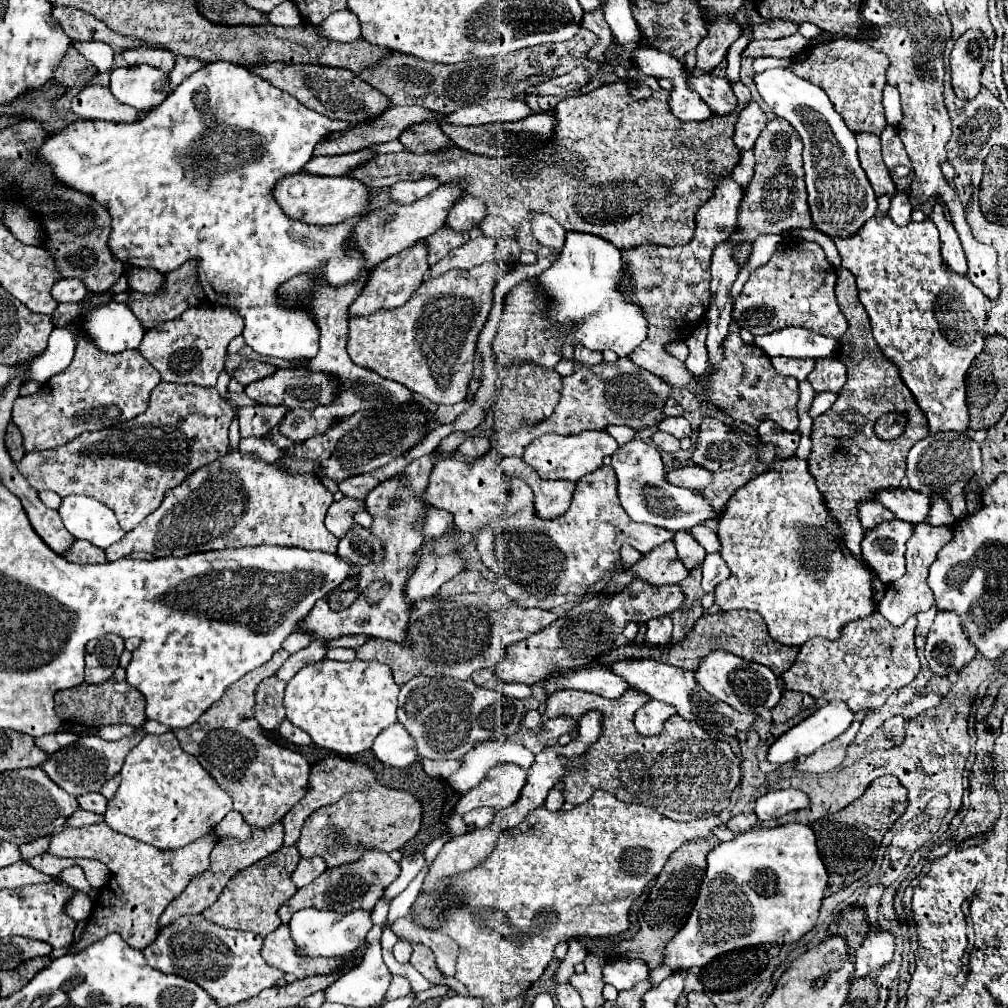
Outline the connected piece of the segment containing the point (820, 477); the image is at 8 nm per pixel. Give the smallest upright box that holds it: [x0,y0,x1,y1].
[809,268,929,556]

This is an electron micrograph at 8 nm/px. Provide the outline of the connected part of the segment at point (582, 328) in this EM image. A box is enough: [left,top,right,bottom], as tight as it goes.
[541,232,647,358]

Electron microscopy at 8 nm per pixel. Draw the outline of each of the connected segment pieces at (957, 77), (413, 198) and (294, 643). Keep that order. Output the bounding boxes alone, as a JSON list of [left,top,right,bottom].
[[951,30,989,98],[389,178,439,204],[283,632,311,654]]

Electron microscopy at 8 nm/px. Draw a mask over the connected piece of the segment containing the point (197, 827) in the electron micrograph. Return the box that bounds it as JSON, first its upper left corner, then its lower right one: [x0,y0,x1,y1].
[105,734,231,850]

